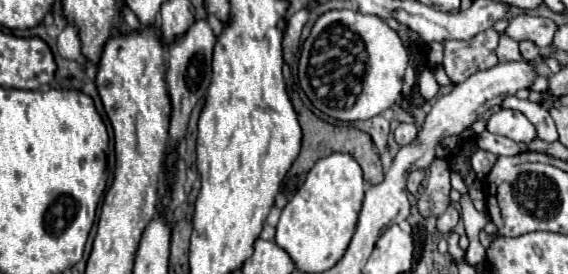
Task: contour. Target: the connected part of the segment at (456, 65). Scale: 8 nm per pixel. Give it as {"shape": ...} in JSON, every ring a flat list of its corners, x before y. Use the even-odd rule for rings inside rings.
{"shape":[[487,28,469,40,443,40,443,68,453,84,465,82,471,74,495,66,499,60,495,48,499,34,495,28]]}

